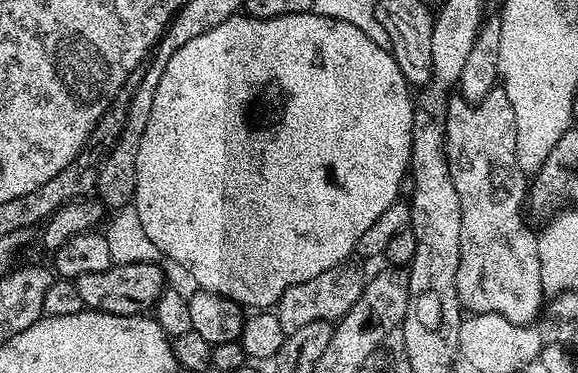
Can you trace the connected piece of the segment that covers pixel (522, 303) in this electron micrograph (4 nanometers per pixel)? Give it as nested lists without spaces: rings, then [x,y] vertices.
[[[523,214],[517,217],[521,228],[501,228],[501,224],[509,224],[509,220],[505,216],[485,216],[481,228],[477,228],[477,240],[473,240],[469,224],[460,222],[460,264],[456,268],[458,303],[473,314],[497,313],[517,325],[530,325],[537,320],[545,298],[538,262],[538,235]]]

